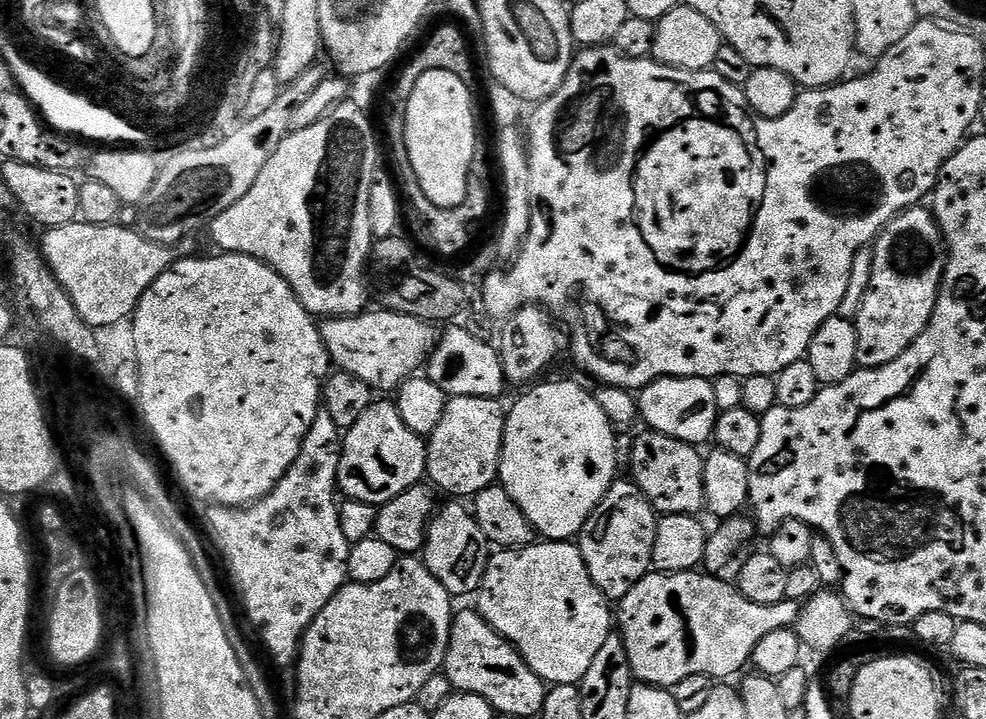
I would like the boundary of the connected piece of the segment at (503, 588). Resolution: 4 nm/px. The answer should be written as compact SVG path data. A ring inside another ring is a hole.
M549 540L531 544L529 548L497 551L489 559L475 600L475 607L486 623L500 636L506 637L526 666L530 666L530 670L534 670L534 674L538 674L538 678L542 678L549 686L579 685L586 670L590 670L598 650L602 650L606 638L614 632L614 612L608 609L610 601L602 595L598 586L594 586L580 549L572 542Z

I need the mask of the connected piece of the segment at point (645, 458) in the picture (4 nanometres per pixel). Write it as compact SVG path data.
M644 430L632 441L631 479L644 491L657 513L686 514L699 517L705 511L707 500L704 489L704 462L701 449L695 444L670 438L661 432Z

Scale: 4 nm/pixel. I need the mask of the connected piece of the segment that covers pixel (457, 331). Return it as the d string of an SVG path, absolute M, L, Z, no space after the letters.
M448 326L445 332L441 331L439 333L438 339L436 341L436 346L432 350L431 356L428 357L428 363L426 365L426 375L429 380L434 382L434 386L438 386L443 392L449 396L449 398L453 396L473 396L474 398L494 398L495 400L500 400L503 397L504 388L507 389L509 387L508 378L504 371L502 370L502 362L500 361L500 353L497 351L495 347L492 348L487 344L484 340L479 340L478 337L475 336L472 332L467 332L464 328L452 328L456 326Z

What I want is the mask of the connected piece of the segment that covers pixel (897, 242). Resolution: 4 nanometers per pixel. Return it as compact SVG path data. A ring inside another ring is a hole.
M917 206L901 212L884 227L884 231L876 237L870 253L872 273L869 288L854 319L858 338L856 363L860 368L881 368L894 362L894 358L902 355L919 338L922 330L926 330L934 314L940 284L944 281L944 269L948 266L948 249L935 215L927 207Z

